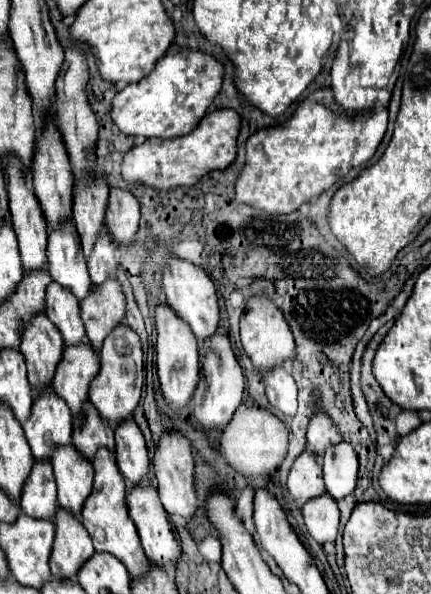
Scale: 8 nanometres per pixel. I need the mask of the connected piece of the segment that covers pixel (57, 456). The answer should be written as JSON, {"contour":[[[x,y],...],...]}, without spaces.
{"contour":[[[61,448],[61,452],[53,452],[53,472],[59,506],[79,518],[83,504],[93,490],[93,466],[85,464],[73,448]]]}

